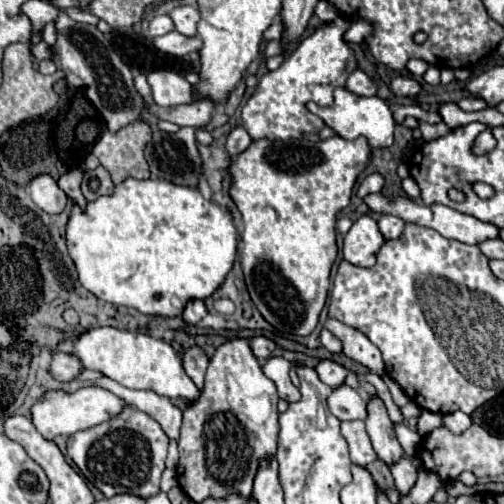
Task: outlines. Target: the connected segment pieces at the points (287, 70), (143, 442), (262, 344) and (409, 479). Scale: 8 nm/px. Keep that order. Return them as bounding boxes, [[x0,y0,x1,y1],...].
[[242,17,356,141],[68,407,168,499],[250,337,276,359],[390,457,418,495]]

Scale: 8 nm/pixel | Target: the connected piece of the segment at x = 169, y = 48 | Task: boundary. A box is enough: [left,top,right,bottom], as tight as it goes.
[154,31,202,57]

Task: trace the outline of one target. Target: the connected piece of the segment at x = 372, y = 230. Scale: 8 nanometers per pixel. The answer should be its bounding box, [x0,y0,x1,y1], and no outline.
[344,215,384,267]

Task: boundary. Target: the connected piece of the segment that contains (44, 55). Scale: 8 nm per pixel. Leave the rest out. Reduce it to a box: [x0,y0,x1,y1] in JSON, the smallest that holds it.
[28,39,52,61]

